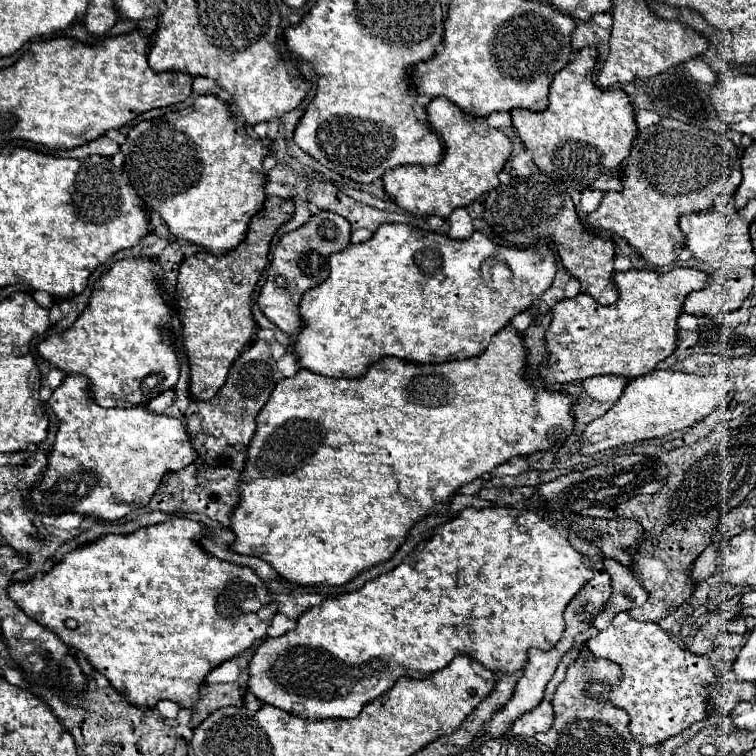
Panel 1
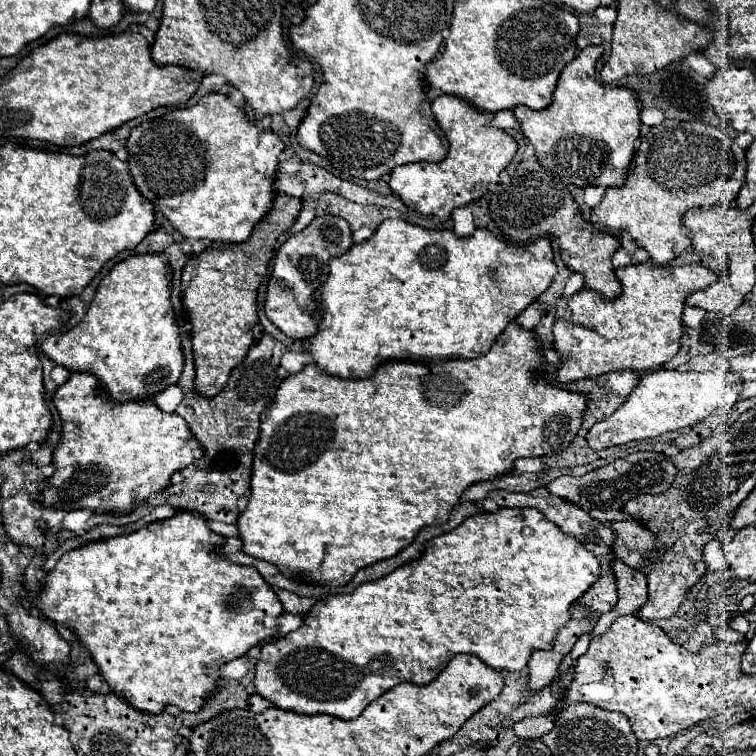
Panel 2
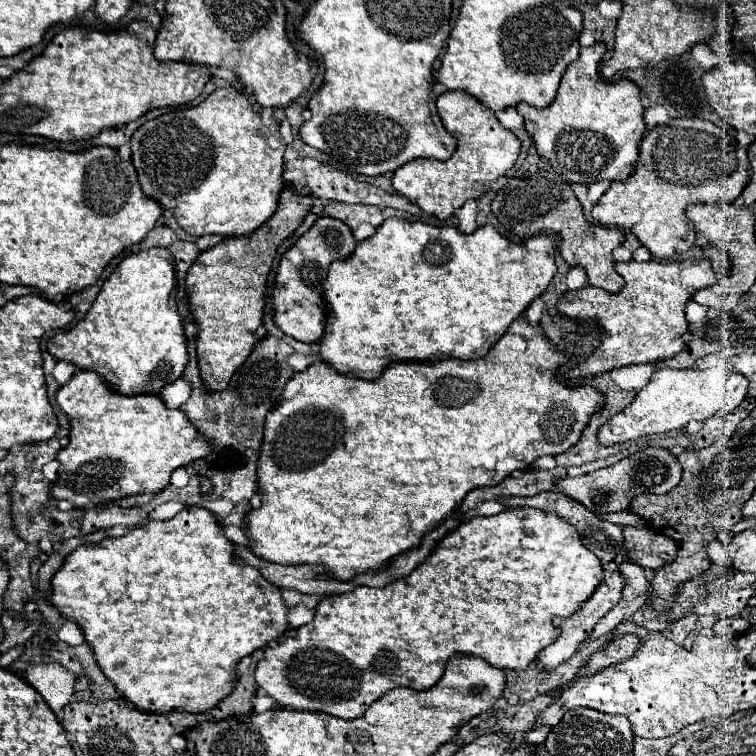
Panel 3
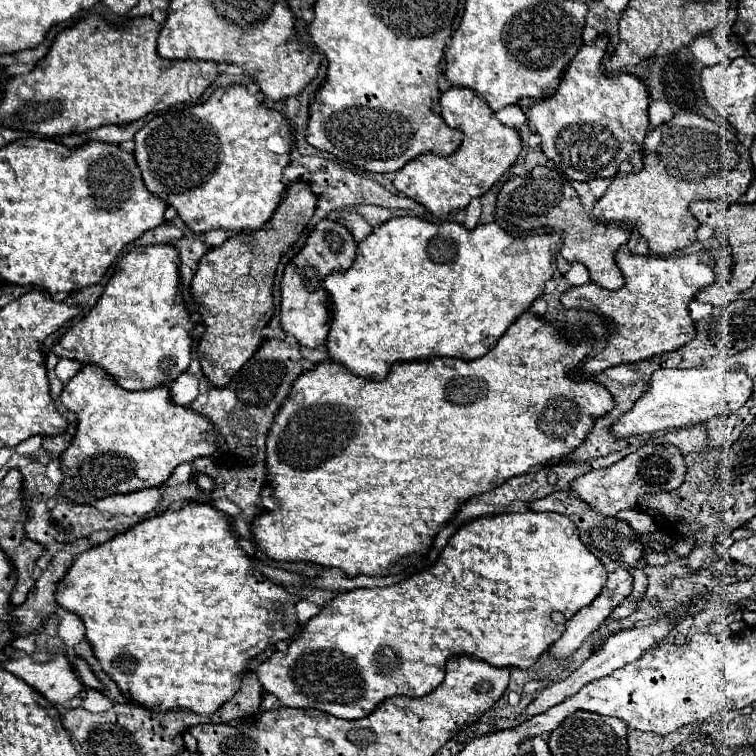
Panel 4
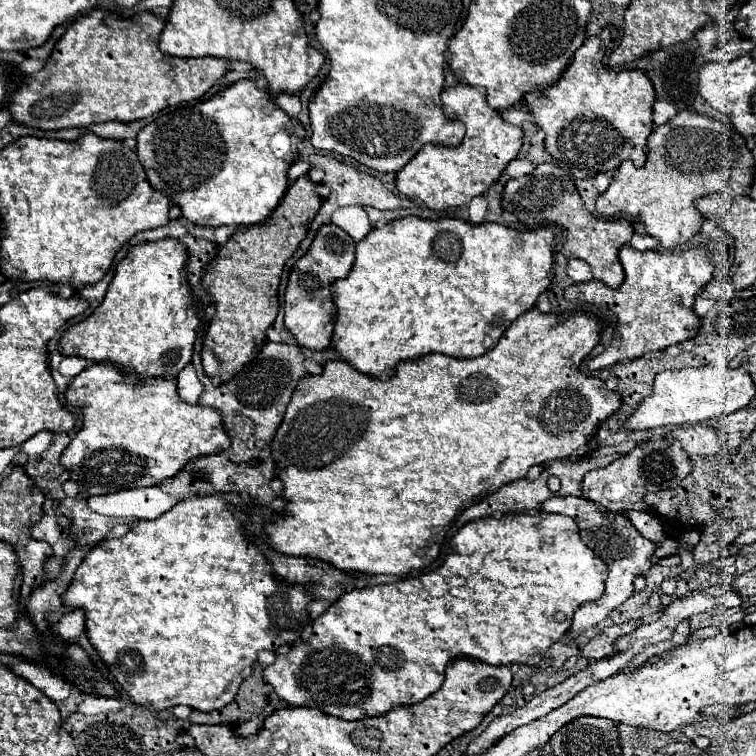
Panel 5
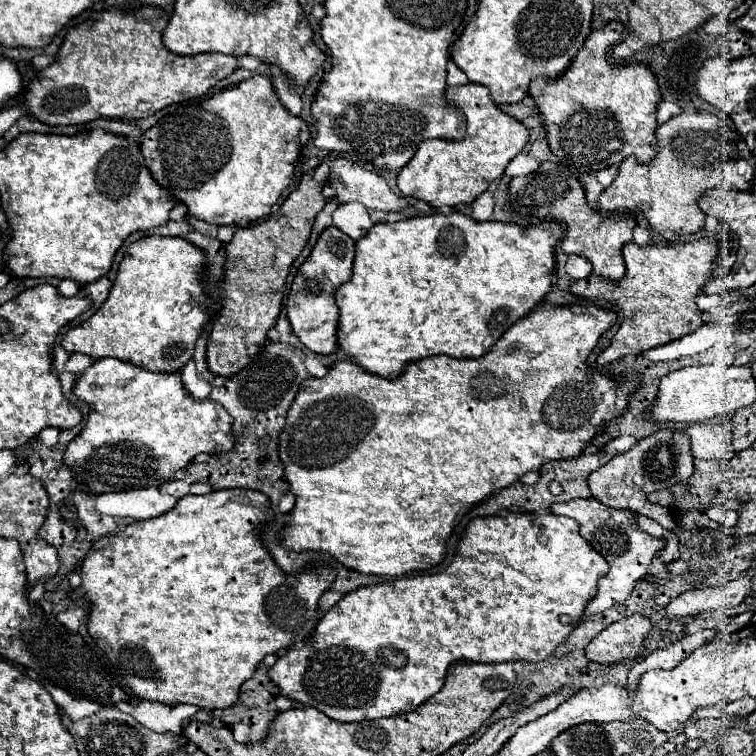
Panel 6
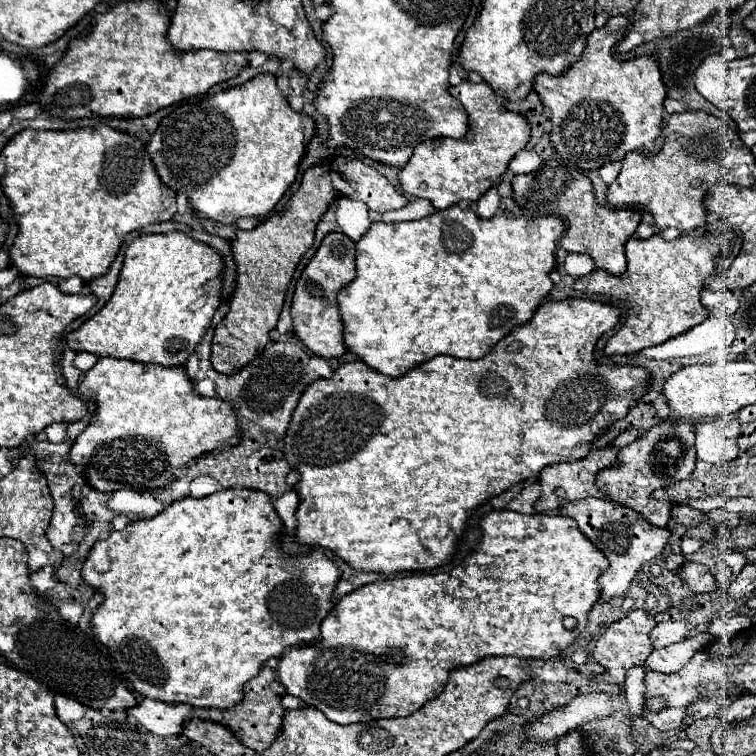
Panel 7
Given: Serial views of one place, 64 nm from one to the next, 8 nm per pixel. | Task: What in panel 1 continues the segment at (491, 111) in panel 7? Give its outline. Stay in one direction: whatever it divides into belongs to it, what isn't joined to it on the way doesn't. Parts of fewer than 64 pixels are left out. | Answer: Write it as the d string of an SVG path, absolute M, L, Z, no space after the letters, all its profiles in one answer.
M434 98L426 110L432 128L442 136L442 142L446 142L442 162L436 166L398 166L386 172L382 180L388 196L404 210L420 216L434 214L446 220L454 208L468 206L500 184L498 174L512 154L512 142L504 132L488 126L486 118L464 114L448 98Z

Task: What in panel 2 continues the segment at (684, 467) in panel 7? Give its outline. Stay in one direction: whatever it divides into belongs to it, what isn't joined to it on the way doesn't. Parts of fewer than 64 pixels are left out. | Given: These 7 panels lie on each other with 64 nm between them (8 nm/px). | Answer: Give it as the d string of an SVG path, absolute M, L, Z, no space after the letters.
M634 452L626 458L620 458L604 468L592 470L580 478L576 476L560 476L548 484L548 490L572 504L578 504L584 510L620 510L630 498L638 494L662 494L666 492L674 478L676 466L660 452Z

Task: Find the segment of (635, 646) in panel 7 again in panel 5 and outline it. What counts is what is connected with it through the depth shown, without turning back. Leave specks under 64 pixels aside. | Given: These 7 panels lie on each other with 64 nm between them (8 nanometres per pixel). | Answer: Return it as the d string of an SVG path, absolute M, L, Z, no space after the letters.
M630 620L624 624L614 624L610 628L604 628L600 634L596 634L588 644L582 648L582 654L589 660L608 658L616 652L614 644L620 636L626 636L634 632L638 626L642 626L642 620Z

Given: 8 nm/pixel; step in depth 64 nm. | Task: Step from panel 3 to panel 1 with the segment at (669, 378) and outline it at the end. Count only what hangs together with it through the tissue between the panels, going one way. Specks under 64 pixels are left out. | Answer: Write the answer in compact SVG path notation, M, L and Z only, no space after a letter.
M654 370L648 376L630 380L614 408L602 418L590 422L582 434L582 454L596 454L626 442L652 440L686 426L694 426L706 418L716 406L728 406L734 398L734 382L730 376L698 376L676 370Z

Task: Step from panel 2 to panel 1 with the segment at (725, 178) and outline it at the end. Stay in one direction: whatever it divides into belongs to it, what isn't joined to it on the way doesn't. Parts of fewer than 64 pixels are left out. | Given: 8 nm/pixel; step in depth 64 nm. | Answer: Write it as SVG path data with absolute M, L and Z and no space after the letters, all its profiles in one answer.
M664 118L662 122L650 126L646 132L642 132L634 146L630 156L622 164L622 184L624 188L620 192L606 192L600 206L588 214L588 224L594 228L610 230L622 238L628 240L628 244L652 266L664 268L670 266L684 244L684 234L678 226L678 218L688 212L702 212L708 210L716 196L728 194L730 198L738 190L742 182L740 172L740 148L728 140L722 134L716 134L714 130L690 126L684 122L676 122L672 118Z

